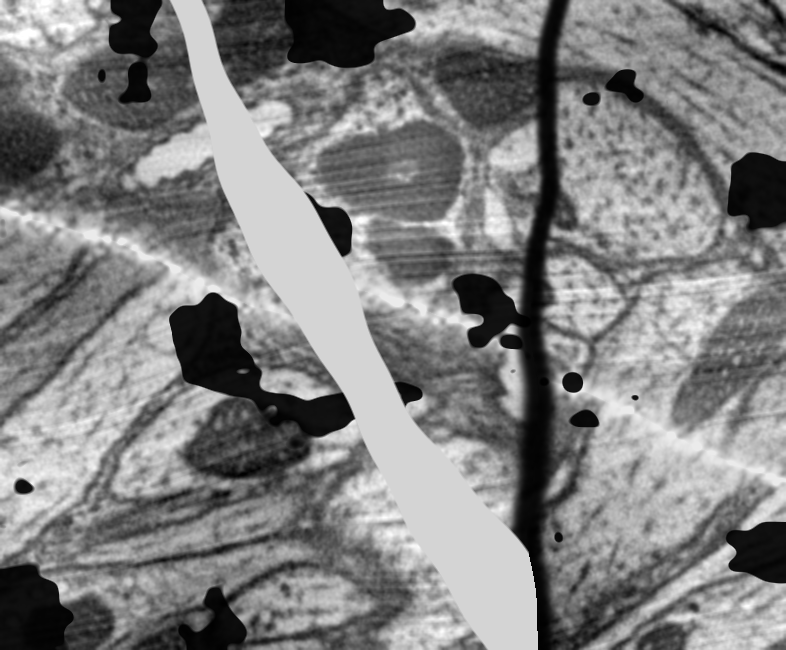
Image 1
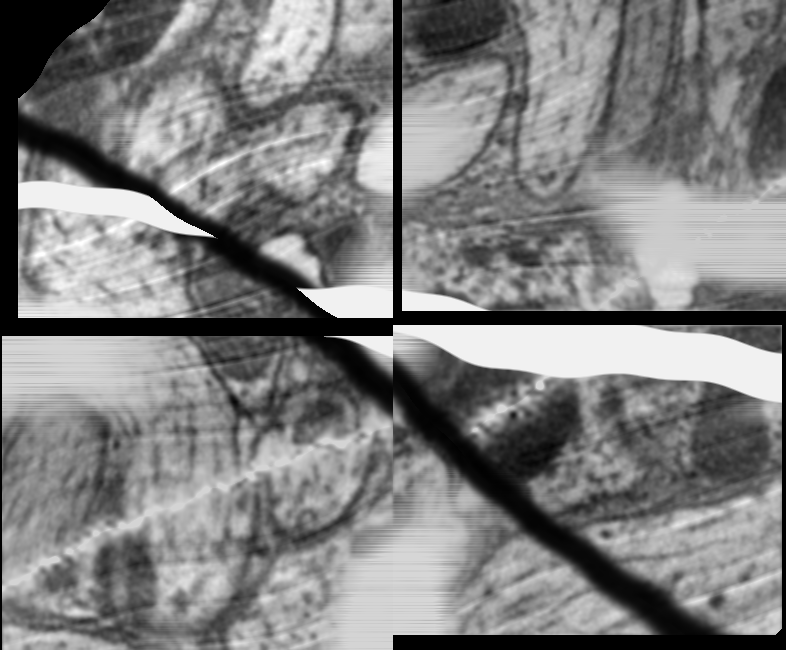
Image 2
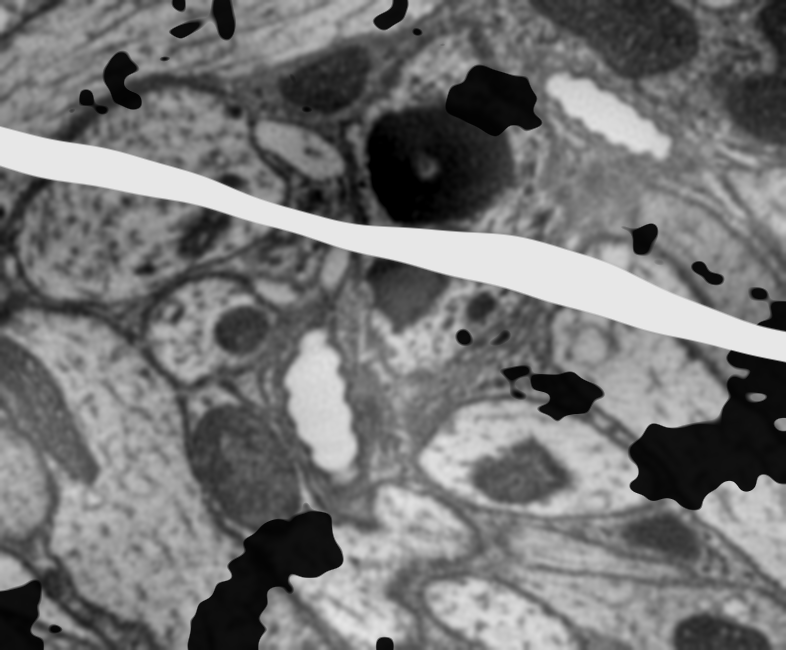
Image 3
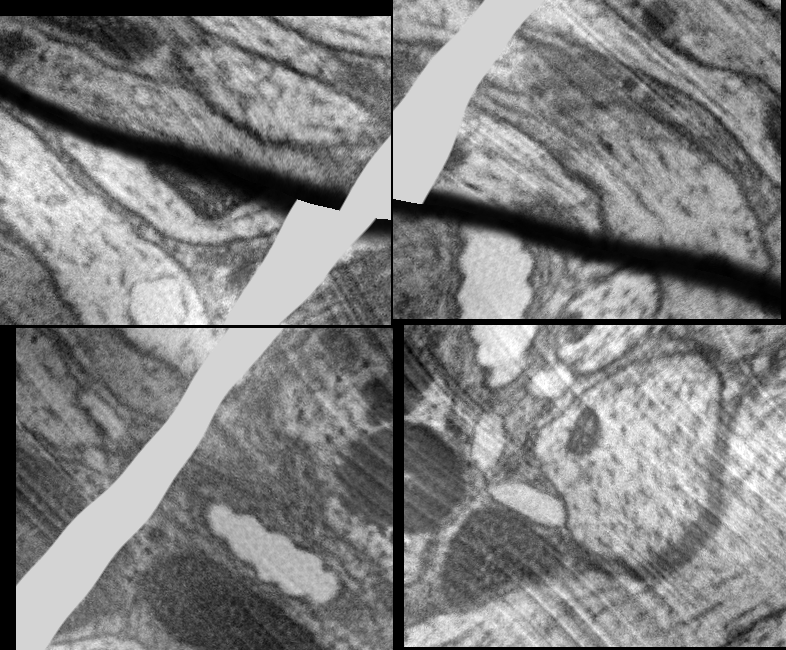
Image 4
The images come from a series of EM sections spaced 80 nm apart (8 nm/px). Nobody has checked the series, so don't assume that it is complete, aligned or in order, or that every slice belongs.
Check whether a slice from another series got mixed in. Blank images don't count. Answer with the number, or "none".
none

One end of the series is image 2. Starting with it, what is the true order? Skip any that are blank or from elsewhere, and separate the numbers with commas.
2, 3, 1, 4

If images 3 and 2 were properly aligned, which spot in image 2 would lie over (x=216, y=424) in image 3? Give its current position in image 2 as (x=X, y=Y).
(x=247, y=375)

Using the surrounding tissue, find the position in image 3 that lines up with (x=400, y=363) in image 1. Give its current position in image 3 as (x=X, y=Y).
(x=414, y=417)

